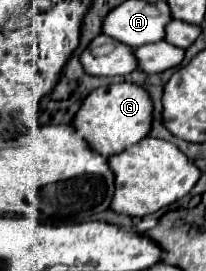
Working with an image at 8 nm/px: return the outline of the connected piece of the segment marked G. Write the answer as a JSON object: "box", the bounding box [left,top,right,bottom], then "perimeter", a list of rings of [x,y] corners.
{"box":[73,83,155,157],"perimeter":[[[115,83],[109,87],[95,89],[83,101],[73,125],[83,133],[83,137],[91,143],[95,151],[111,157],[149,137],[153,127],[153,111],[155,105],[145,87],[135,83]]]}

